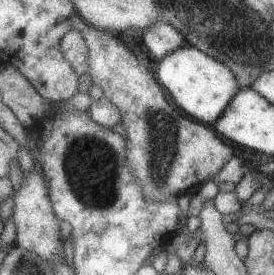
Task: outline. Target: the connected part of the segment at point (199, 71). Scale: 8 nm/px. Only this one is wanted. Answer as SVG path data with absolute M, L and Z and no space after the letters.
M190 44L163 59L155 75L182 110L194 119L211 126L221 120L243 90L236 73L228 64Z

